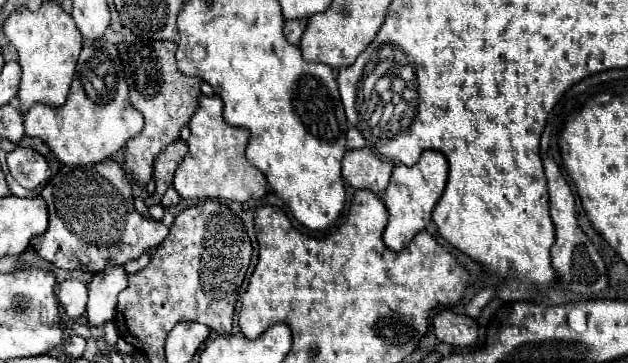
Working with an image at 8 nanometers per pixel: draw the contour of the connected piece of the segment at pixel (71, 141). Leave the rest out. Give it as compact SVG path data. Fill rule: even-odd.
M101 40L95 42L95 46L83 46L65 106L59 110L33 106L23 116L23 122L25 134L41 138L63 164L85 166L115 156L127 140L143 130L143 118L129 102L129 90L115 44Z

